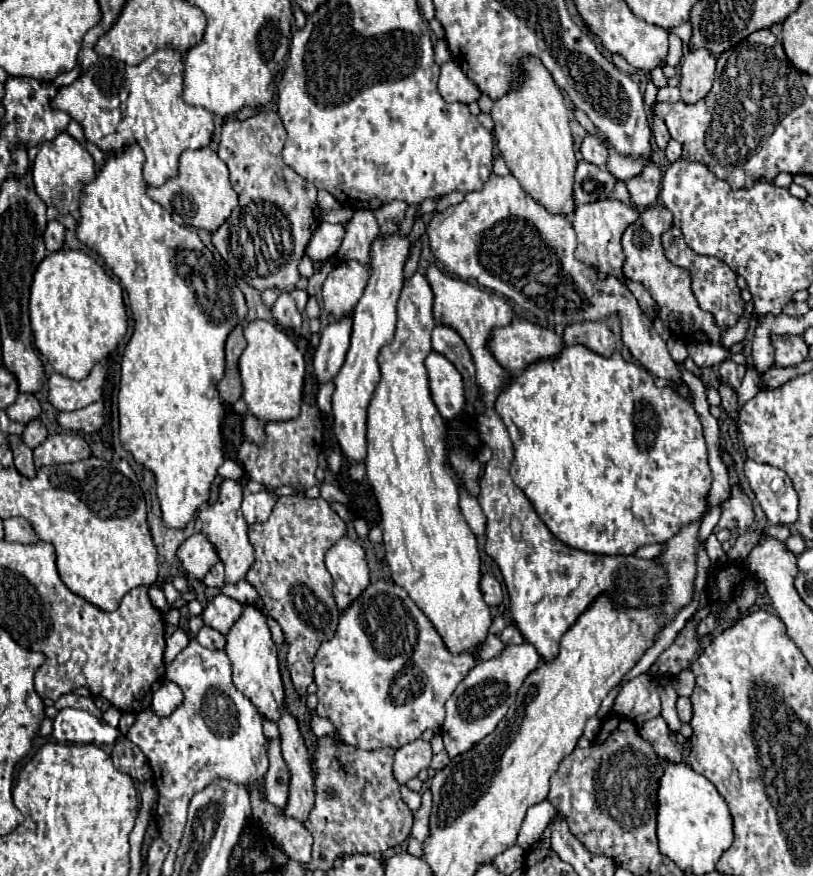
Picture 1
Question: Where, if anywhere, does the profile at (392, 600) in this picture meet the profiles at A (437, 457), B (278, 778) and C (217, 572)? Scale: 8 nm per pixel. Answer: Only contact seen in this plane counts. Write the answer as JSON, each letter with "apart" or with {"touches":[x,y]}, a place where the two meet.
{"A":{"touches":[429,619]},"B":"apart","C":"apart"}

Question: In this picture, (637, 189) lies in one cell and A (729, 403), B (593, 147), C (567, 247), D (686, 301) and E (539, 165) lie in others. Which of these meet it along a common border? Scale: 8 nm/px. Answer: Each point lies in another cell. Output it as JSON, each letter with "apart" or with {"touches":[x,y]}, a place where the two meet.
{"A":"apart","B":"apart","C":"apart","D":{"touches":[648,206]},"E":"apart"}

